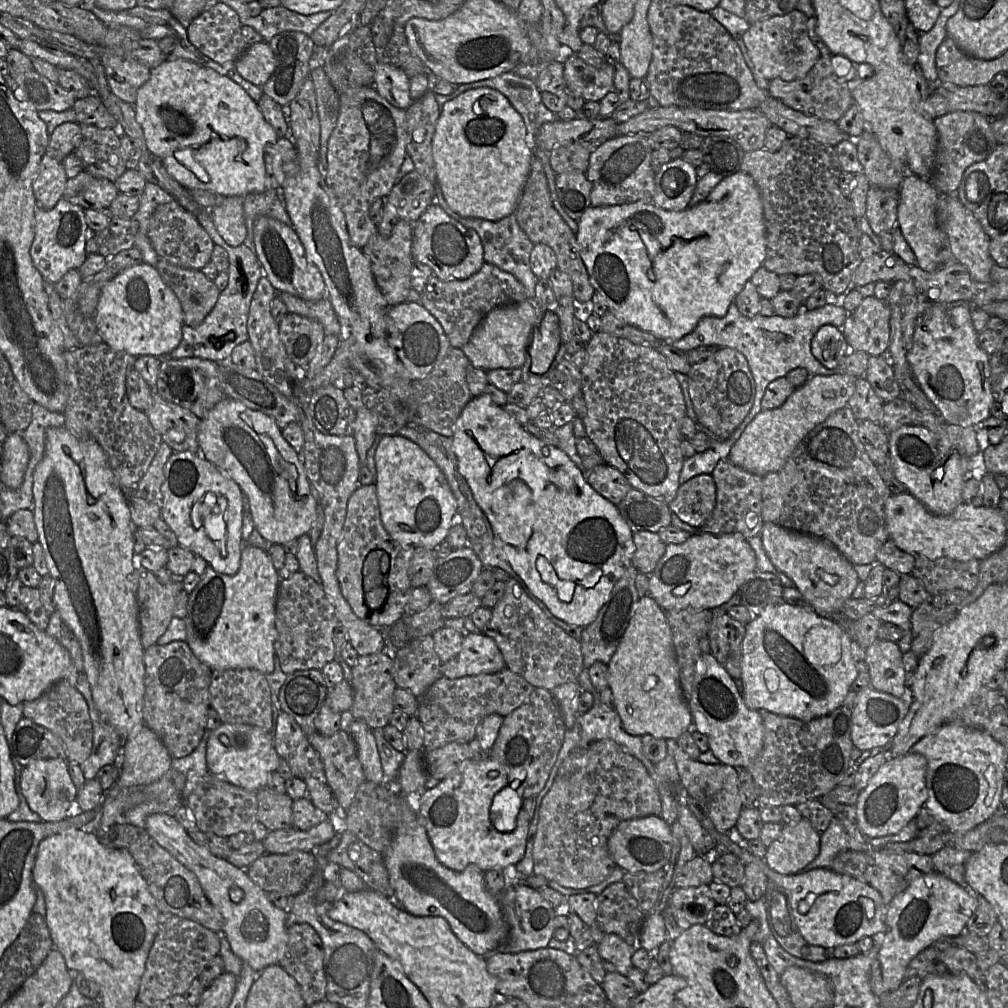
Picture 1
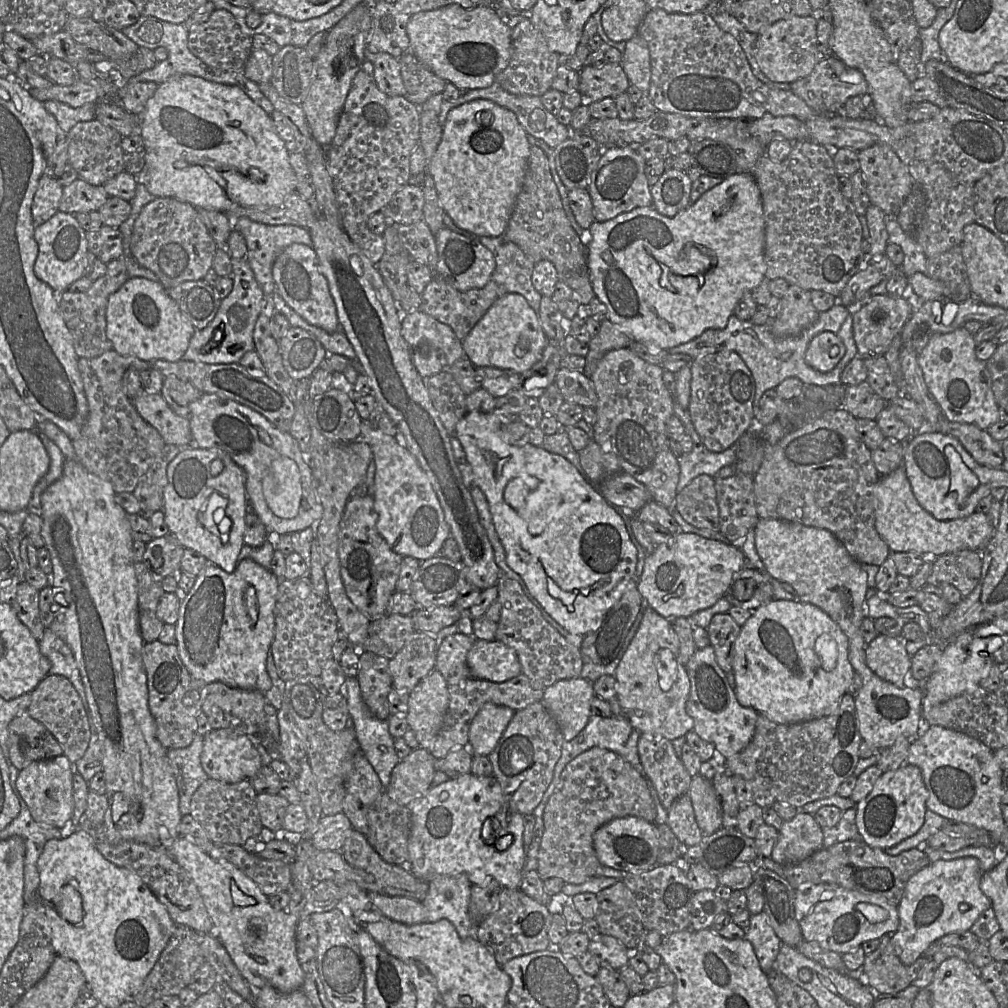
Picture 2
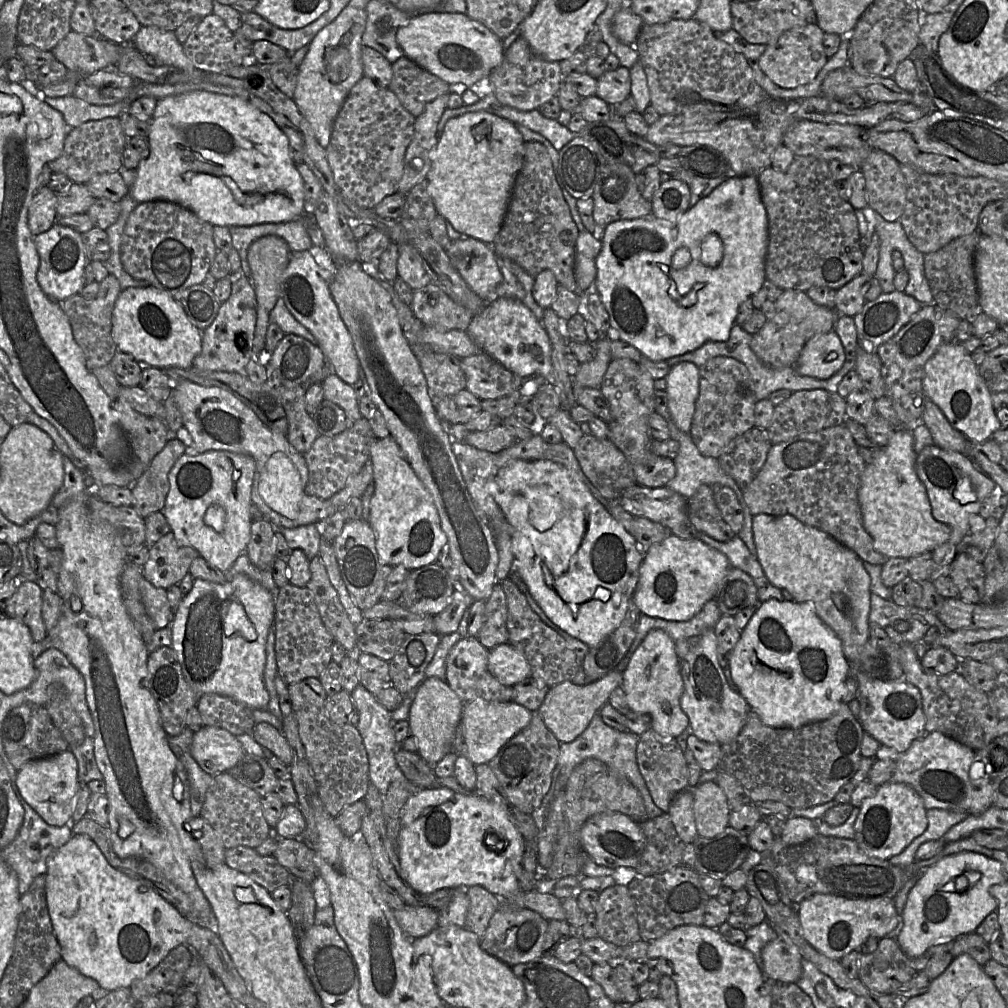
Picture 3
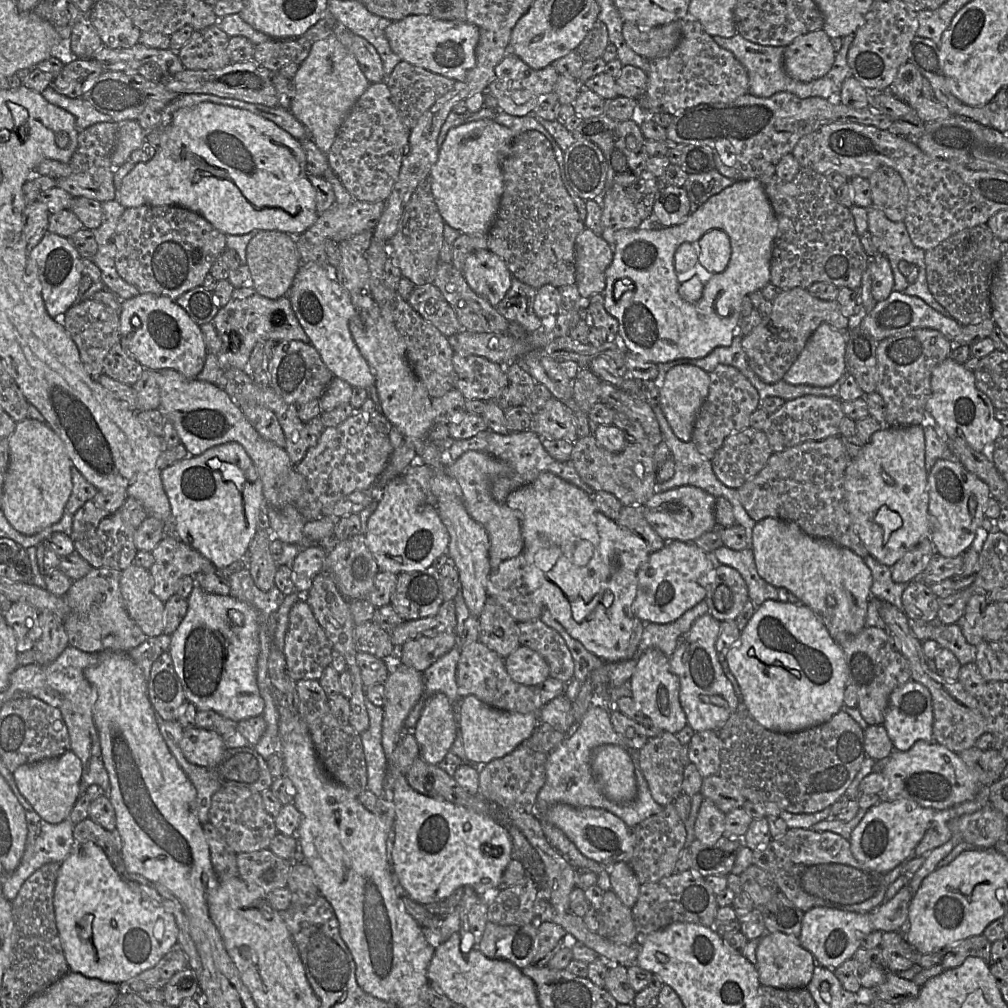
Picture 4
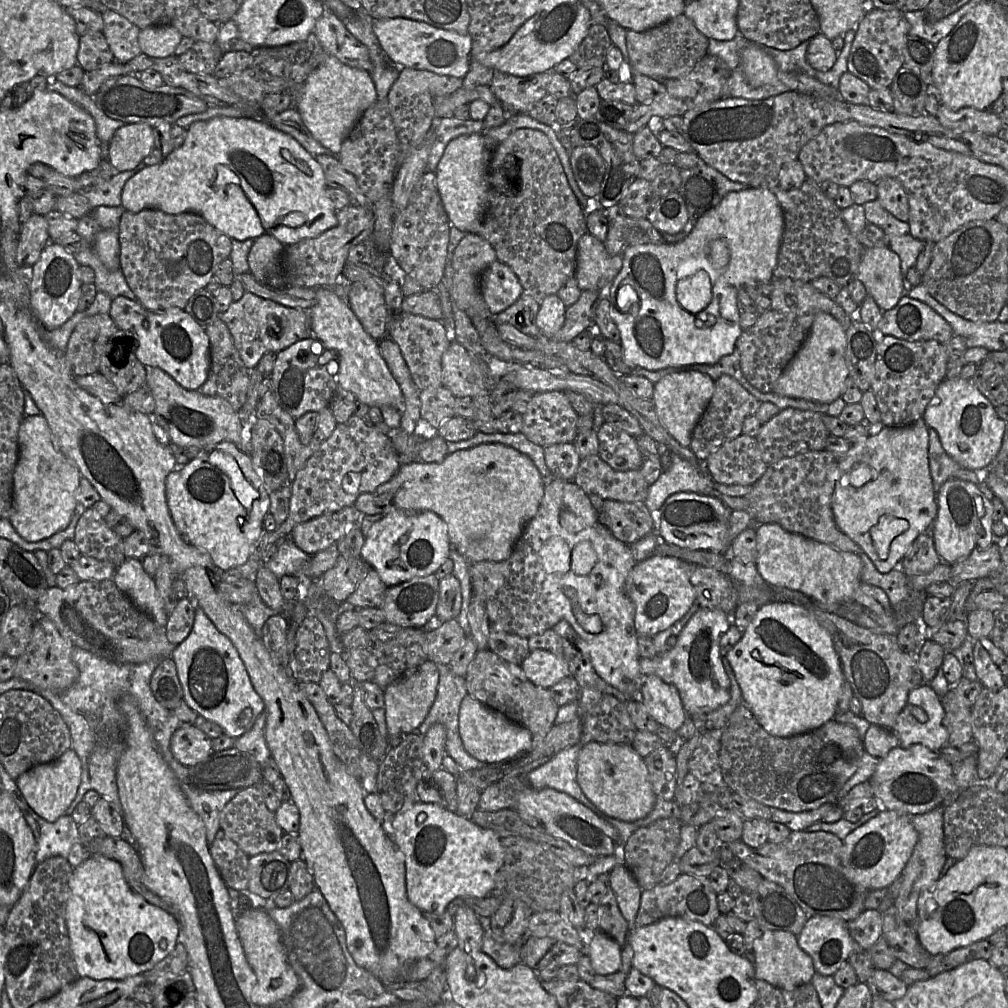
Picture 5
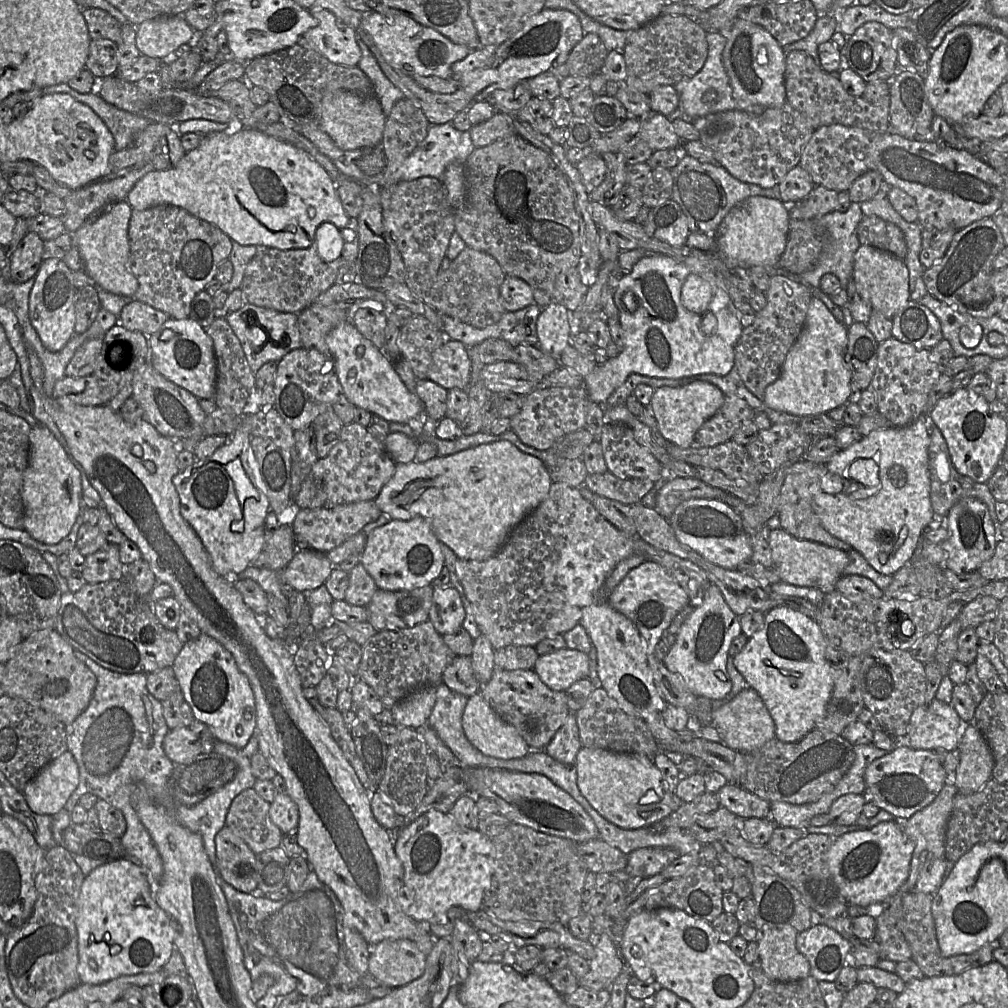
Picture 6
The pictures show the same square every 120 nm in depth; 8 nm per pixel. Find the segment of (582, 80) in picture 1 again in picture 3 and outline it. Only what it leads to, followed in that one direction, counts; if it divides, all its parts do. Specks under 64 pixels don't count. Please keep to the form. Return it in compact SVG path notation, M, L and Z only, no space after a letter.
M619 66L597 79L596 96L614 106L631 95L630 69Z

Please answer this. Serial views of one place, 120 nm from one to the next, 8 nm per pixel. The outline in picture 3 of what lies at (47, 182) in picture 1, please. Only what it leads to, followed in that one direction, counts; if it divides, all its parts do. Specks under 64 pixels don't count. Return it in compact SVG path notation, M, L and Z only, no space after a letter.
M48 186L39 188L34 194L27 216L28 227L34 237L46 232L56 223L56 204L57 194Z

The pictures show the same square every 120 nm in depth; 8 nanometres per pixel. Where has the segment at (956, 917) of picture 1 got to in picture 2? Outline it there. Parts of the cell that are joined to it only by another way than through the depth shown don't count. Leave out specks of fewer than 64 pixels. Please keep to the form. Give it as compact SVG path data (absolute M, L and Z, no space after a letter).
M962 857L931 862L909 879L898 905L899 927L893 934L887 934L891 936L895 952L903 964L912 964L922 956L932 942L946 934L970 931L970 928L981 913L991 907L990 899L980 889L983 873L978 859Z

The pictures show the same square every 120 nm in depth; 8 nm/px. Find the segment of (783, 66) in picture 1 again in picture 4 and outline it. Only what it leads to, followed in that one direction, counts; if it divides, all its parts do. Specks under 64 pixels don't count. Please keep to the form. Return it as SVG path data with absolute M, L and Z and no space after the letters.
M821 29L798 36L785 47L784 68L792 79L811 82L831 69L835 56L831 38Z

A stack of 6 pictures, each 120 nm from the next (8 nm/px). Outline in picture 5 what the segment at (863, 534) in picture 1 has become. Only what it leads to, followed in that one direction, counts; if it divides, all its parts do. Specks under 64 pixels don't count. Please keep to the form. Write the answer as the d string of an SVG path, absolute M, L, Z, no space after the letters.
M820 450L820 451L808 451L805 453L800 453L797 454L793 457L788 457L788 458L783 458L780 461L771 464L767 467L765 473L762 475L762 477L757 480L754 484L752 485L726 485L726 484L721 484L721 483L715 483L714 487L714 494L710 496L716 496L720 500L723 501L723 503L731 510L741 510L741 511L746 511L750 514L751 518L753 519L753 522L755 524L763 524L763 523L776 523L779 524L782 528L785 530L796 533L796 534L801 534L807 538L829 544L841 551L845 552L852 552L854 554L859 555L860 552L862 551L861 548L855 543L851 538L849 538L844 532L842 532L835 521L833 510L832 510L832 495L834 491L834 485L835 485L835 470L837 466L837 458L827 450Z

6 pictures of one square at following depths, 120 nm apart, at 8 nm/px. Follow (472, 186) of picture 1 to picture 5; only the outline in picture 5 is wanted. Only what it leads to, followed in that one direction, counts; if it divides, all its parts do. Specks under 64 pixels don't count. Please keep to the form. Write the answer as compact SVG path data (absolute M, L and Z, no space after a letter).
M483 133L462 135L451 140L437 165L436 184L453 226L464 233L478 233L488 204L488 167L492 149Z

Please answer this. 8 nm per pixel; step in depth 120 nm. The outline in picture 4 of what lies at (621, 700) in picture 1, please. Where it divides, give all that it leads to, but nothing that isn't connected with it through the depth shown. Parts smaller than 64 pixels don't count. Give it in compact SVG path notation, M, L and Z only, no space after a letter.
M648 648L642 654L637 661L628 685L630 696L639 710L662 731L675 734L687 724L686 715L679 701L679 677L671 672L669 657L660 649Z

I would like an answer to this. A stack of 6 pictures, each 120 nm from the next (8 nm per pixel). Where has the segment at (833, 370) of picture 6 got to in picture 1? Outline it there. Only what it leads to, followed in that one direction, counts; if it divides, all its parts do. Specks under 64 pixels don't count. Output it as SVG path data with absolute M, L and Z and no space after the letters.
M833 325L821 326L811 341L813 356L827 369L838 368L849 351L841 329Z

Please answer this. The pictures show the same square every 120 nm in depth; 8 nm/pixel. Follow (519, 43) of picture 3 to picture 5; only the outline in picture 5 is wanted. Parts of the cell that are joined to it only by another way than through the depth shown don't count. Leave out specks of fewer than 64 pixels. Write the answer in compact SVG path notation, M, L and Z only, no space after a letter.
M494 71L490 88L509 114L526 114L547 95L551 71L517 77Z

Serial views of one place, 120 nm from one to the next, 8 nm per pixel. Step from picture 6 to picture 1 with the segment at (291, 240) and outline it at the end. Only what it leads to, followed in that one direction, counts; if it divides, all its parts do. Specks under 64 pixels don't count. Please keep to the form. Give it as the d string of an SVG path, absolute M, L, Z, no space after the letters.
M166 59L151 69L148 81L137 92L134 107L149 151L161 160L168 174L189 191L202 189L220 197L244 197L267 189L264 149L279 136L266 122L257 103L230 78L189 60Z

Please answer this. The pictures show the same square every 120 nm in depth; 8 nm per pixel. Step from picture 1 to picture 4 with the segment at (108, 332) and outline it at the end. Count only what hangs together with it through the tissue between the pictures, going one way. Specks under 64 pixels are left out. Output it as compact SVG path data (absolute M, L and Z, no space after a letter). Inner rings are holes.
M139 294L122 300L119 321L123 349L145 369L172 369L189 379L196 378L202 371L208 352L200 326L169 297ZM134 316L141 321L138 328L132 326Z

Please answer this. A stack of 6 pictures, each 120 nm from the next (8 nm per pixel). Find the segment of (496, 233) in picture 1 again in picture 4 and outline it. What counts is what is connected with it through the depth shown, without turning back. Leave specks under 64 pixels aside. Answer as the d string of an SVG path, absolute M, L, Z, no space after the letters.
M513 276L510 289L496 306L497 311L509 322L520 325L526 333L539 330L543 325L534 311L536 290Z

